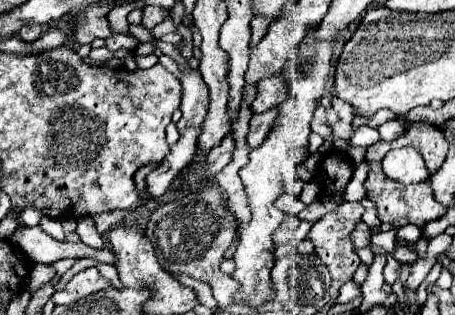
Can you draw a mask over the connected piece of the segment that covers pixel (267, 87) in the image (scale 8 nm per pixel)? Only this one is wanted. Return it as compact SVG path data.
M284 71L282 73L276 73L272 75L270 79L262 79L258 81L258 93L256 93L256 99L252 103L252 111L256 113L262 113L274 105L280 105L284 103L288 97L290 97L290 89L288 89L288 81L284 77Z

